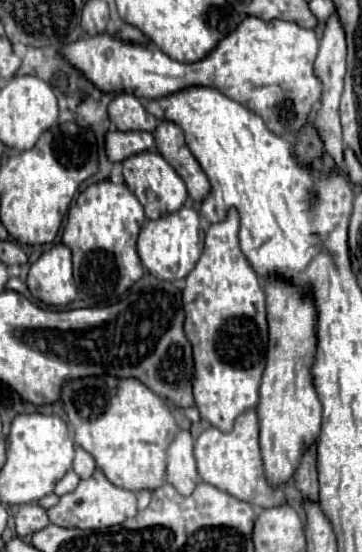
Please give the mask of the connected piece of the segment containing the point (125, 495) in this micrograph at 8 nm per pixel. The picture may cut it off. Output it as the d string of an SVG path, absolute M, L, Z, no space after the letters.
M100 469L92 473L92 477L78 483L78 487L60 497L60 503L48 509L48 517L54 525L60 527L78 527L78 529L102 529L118 525L136 515L136 493L112 485Z

